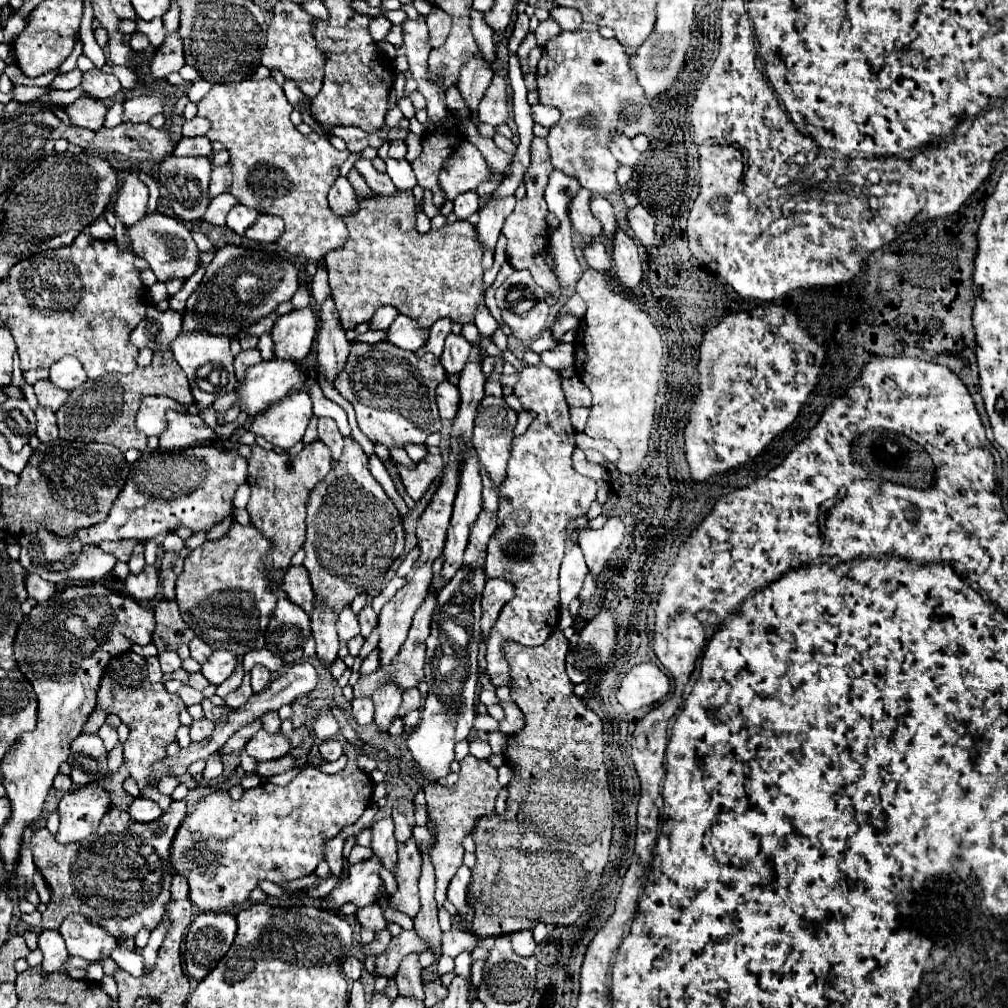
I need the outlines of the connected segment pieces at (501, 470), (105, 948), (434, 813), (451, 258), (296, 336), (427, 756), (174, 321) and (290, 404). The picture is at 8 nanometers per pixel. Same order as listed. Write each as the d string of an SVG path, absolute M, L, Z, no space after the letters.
M483 397L479 407L477 407L477 417L475 417L475 431L473 431L473 447L489 475L495 487L503 483L505 471L507 471L507 459L511 457L511 441L513 441L513 429L517 425L517 413L497 397Z
M67 915L67 919L59 927L69 955L77 955L89 961L97 961L107 957L111 949L117 945L117 939L111 939L103 927L95 927L95 923L87 923L83 915Z
M465 757L461 761L461 771L459 771L459 781L453 787L439 789L439 785L427 785L425 787L425 801L427 801L427 815L431 823L437 829L437 843L429 851L431 863L435 867L437 875L437 889L435 889L435 901L441 907L447 901L447 883L455 877L455 871L463 865L463 839L473 831L475 823L493 813L495 809L495 799L499 795L499 781L497 781L497 769L489 765L489 761L477 759L477 757Z
M395 189L389 195L377 193L373 193L371 197L357 195L357 203L359 209L347 215L347 219L343 219L349 229L347 243L325 255L331 295L335 299L335 307L339 311L343 329L355 329L355 325L369 321L375 315L375 311L383 305L393 305L399 313L415 319L421 329L431 329L431 325L441 317L459 323L471 323L483 287L483 269L481 269L483 249L477 241L475 227L469 221L455 221L437 231L419 233L415 229L413 191Z
M311 307L293 309L279 317L271 329L273 353L277 359L303 361L313 345L317 333L317 315Z
M465 565L455 573L455 577L439 591L431 635L427 637L427 659L425 659L425 681L429 683L429 695L421 709L421 721L415 725L415 731L407 739L407 747L413 755L415 767L427 783L435 783L451 773L451 763L455 761L455 743L467 739L469 731L473 729L475 719L475 689L479 681L479 641L481 641L481 595L487 577L481 569L471 571Z
M149 305L145 317L131 333L131 343L139 349L149 347L151 351L167 351L181 331L181 317L183 315L173 309L161 311L159 307Z
M301 389L291 393L277 405L271 405L263 415L257 415L251 421L249 431L263 435L273 445L289 449L303 439L311 417L313 399L305 389Z

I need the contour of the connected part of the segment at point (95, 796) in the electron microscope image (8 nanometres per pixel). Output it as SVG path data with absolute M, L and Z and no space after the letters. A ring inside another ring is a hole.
M89 783L63 795L59 801L61 825L57 831L57 841L71 843L85 839L99 827L99 821L109 807L111 795L99 783Z

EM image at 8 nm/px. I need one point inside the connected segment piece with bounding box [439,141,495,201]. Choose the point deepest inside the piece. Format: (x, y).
(466, 169)

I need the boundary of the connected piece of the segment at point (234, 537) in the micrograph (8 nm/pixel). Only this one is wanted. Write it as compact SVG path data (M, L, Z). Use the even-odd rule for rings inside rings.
M231 525L225 537L217 541L205 541L201 547L189 553L185 559L185 569L177 577L177 605L181 609L183 621L195 631L199 639L203 639L213 651L225 649L237 657L243 657L251 651L265 649L265 631L267 623L275 611L275 603L285 599L283 591L283 575L287 569L271 569L263 563L263 557L271 551L271 541L265 539L253 525Z

